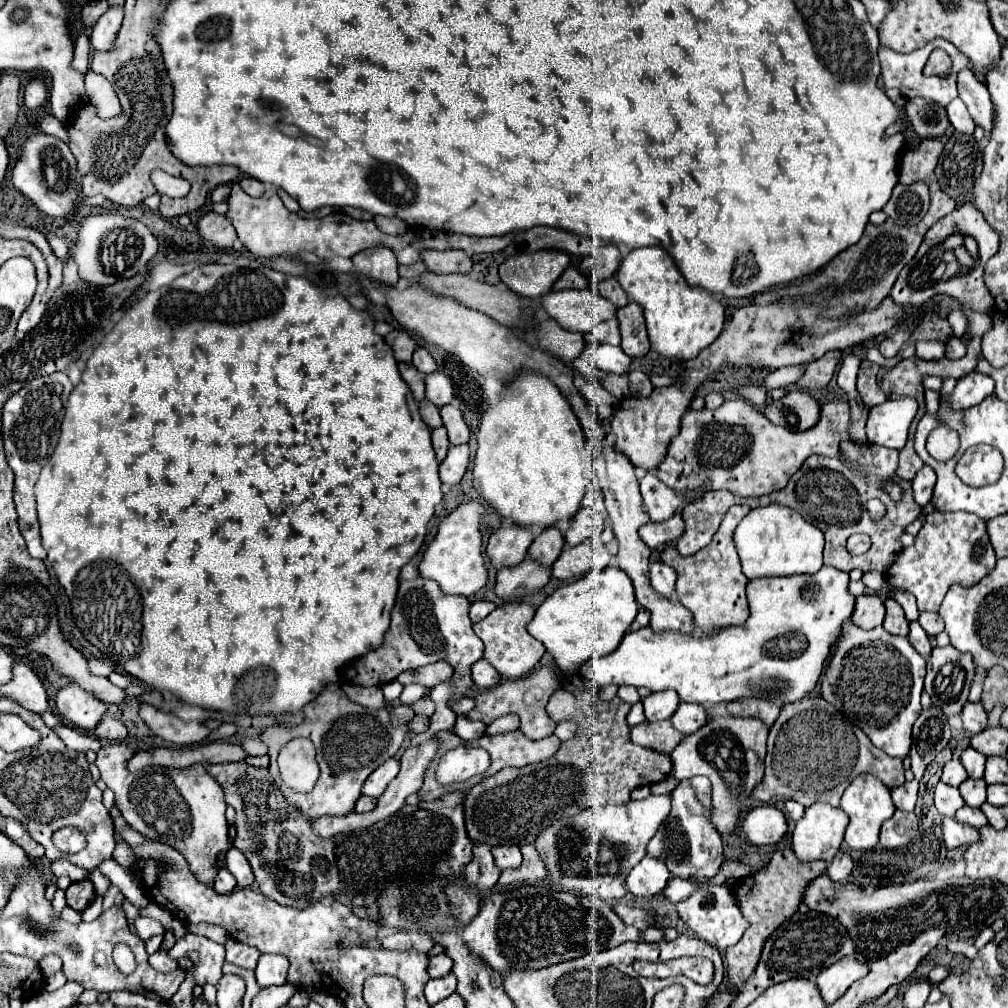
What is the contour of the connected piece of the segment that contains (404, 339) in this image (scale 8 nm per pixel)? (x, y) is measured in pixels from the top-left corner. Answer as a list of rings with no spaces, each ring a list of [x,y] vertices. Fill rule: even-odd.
[[[393,330],[393,332],[389,332],[385,336],[385,342],[393,348],[395,358],[399,362],[411,362],[411,356],[413,356],[413,352],[417,348],[417,342],[413,340],[413,336],[409,332],[405,332],[405,330]]]

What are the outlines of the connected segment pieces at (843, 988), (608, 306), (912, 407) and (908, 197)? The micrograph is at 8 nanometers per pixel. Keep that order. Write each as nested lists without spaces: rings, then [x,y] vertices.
[[[845,956],[827,970],[823,970],[817,976],[817,986],[825,1004],[831,1004],[837,998],[841,998],[847,992],[847,988],[863,976],[867,976],[867,964],[855,960],[855,956]]]
[[[589,288],[549,292],[545,298],[541,298],[541,306],[565,330],[581,334],[591,332],[595,324],[611,320],[617,314],[615,304]]]
[[[909,396],[885,400],[883,404],[873,406],[867,420],[867,440],[879,446],[901,450],[907,444],[909,426],[917,408],[916,400]]]
[[[915,182],[911,186],[897,184],[883,212],[889,218],[893,218],[897,224],[911,226],[911,224],[921,222],[921,218],[927,214],[929,204],[931,204],[931,198],[929,198],[927,184],[923,182]]]

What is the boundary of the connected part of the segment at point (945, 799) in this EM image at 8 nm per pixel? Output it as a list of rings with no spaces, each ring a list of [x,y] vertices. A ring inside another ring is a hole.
[[[939,782],[935,788],[935,808],[943,816],[955,816],[955,812],[963,806],[963,798],[955,786],[949,786],[945,782]]]

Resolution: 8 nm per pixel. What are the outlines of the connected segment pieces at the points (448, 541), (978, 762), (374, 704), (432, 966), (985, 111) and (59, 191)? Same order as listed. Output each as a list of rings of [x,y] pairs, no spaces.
[[[469,500],[459,504],[449,516],[445,516],[439,524],[437,536],[425,548],[423,560],[419,564],[419,574],[423,578],[435,580],[445,594],[455,596],[471,596],[487,582],[487,568],[481,554],[483,536],[481,536],[481,520],[487,512],[487,502]]]
[[[973,748],[963,750],[961,754],[961,764],[965,766],[967,774],[971,778],[983,778],[983,770],[985,770],[985,756]]]
[[[343,684],[343,692],[347,692],[349,700],[355,700],[355,704],[367,706],[367,708],[383,708],[385,698],[380,687],[362,687]]]
[[[447,954],[429,958],[429,976],[431,978],[443,978],[451,972],[451,968],[453,968],[453,960]]]
[[[971,70],[959,72],[957,80],[959,80],[959,98],[967,104],[975,124],[979,124],[985,132],[991,132],[993,104],[991,104],[987,86],[975,80],[975,74]]]
[[[33,134],[23,142],[21,158],[11,172],[11,182],[49,218],[69,218],[81,196],[81,176],[69,144],[47,134]]]

